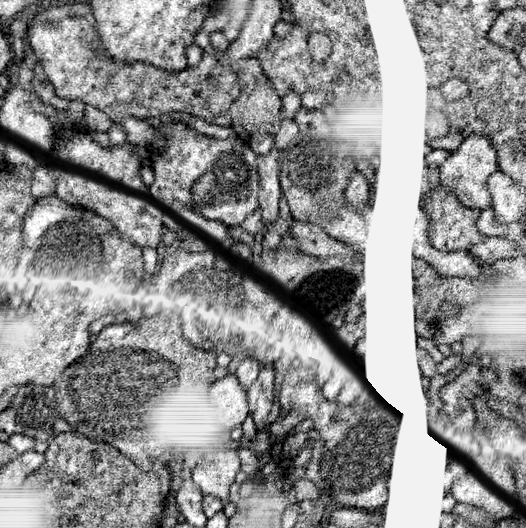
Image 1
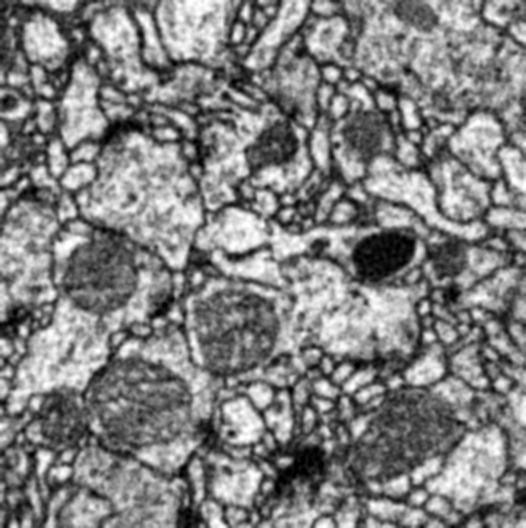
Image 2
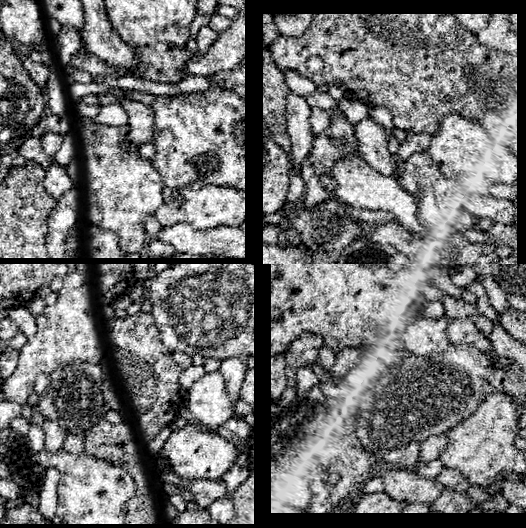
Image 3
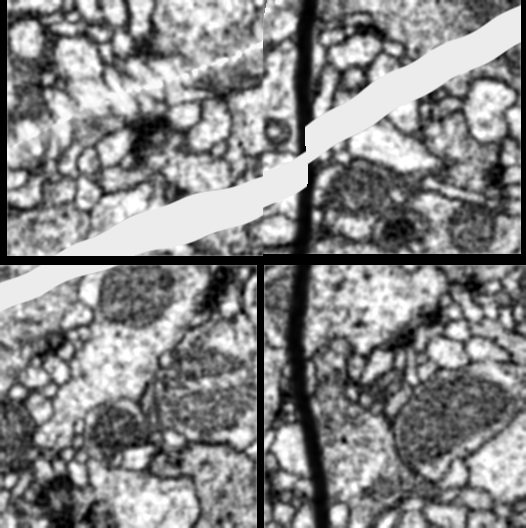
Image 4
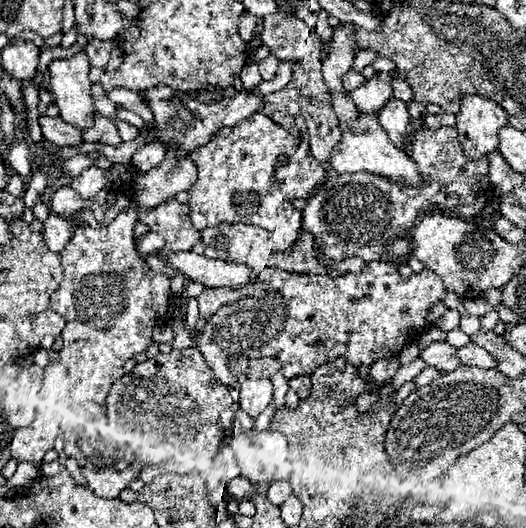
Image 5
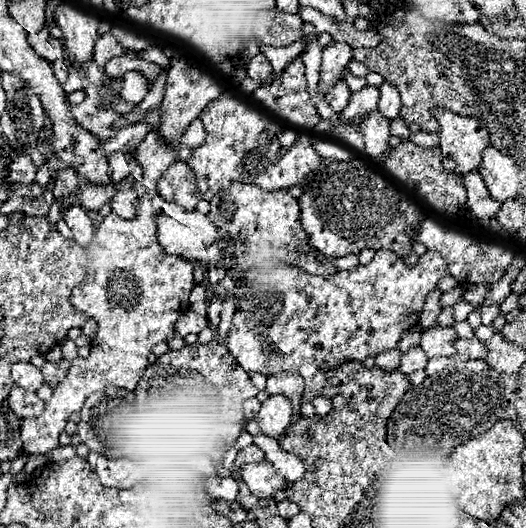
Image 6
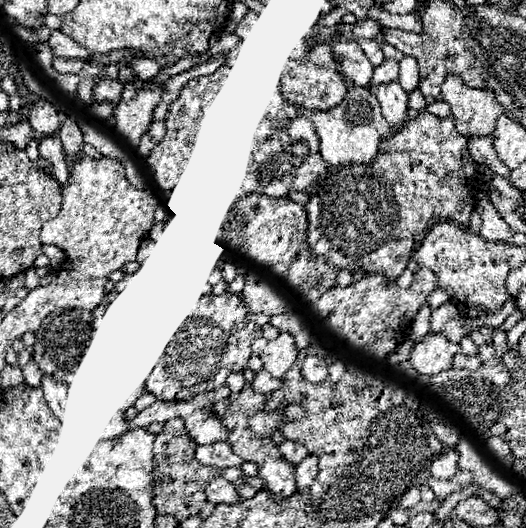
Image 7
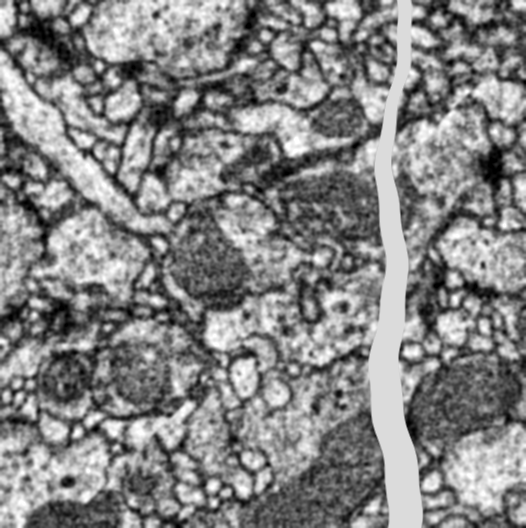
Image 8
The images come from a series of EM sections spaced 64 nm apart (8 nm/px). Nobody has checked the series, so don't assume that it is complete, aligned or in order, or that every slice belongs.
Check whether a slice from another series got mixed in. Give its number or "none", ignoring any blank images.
none

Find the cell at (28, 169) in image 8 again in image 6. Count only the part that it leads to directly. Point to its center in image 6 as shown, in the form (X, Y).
(68, 185)

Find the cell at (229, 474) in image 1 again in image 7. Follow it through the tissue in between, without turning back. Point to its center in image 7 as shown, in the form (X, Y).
(265, 425)

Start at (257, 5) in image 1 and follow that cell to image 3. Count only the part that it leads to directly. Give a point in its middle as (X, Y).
(230, 50)

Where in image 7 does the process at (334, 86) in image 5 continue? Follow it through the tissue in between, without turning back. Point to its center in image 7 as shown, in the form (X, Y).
(369, 29)

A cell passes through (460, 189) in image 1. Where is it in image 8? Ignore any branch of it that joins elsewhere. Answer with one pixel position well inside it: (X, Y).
(504, 100)

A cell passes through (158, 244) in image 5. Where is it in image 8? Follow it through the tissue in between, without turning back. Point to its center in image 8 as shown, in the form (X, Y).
(40, 125)

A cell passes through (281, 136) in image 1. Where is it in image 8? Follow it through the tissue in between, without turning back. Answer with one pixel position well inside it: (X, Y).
(377, 72)

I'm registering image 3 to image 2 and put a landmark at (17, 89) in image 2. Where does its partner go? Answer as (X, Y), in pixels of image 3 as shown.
(0, 68)

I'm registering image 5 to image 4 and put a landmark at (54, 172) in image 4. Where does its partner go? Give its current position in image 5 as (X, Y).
(27, 207)

